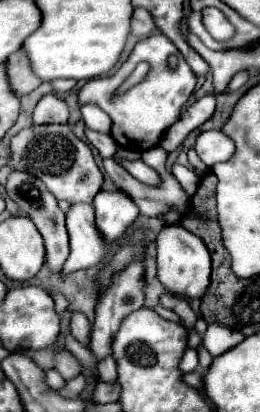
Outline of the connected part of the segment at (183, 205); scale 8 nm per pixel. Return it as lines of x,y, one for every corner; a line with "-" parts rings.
114,158
104,160
104,170
108,172
108,176
116,184
116,188
136,202
140,214
144,214
144,216
158,216
172,208
178,208
182,214
188,214
192,208
190,198
182,190
180,182
168,170
160,172
162,184
158,188
136,182
136,178
132,178

